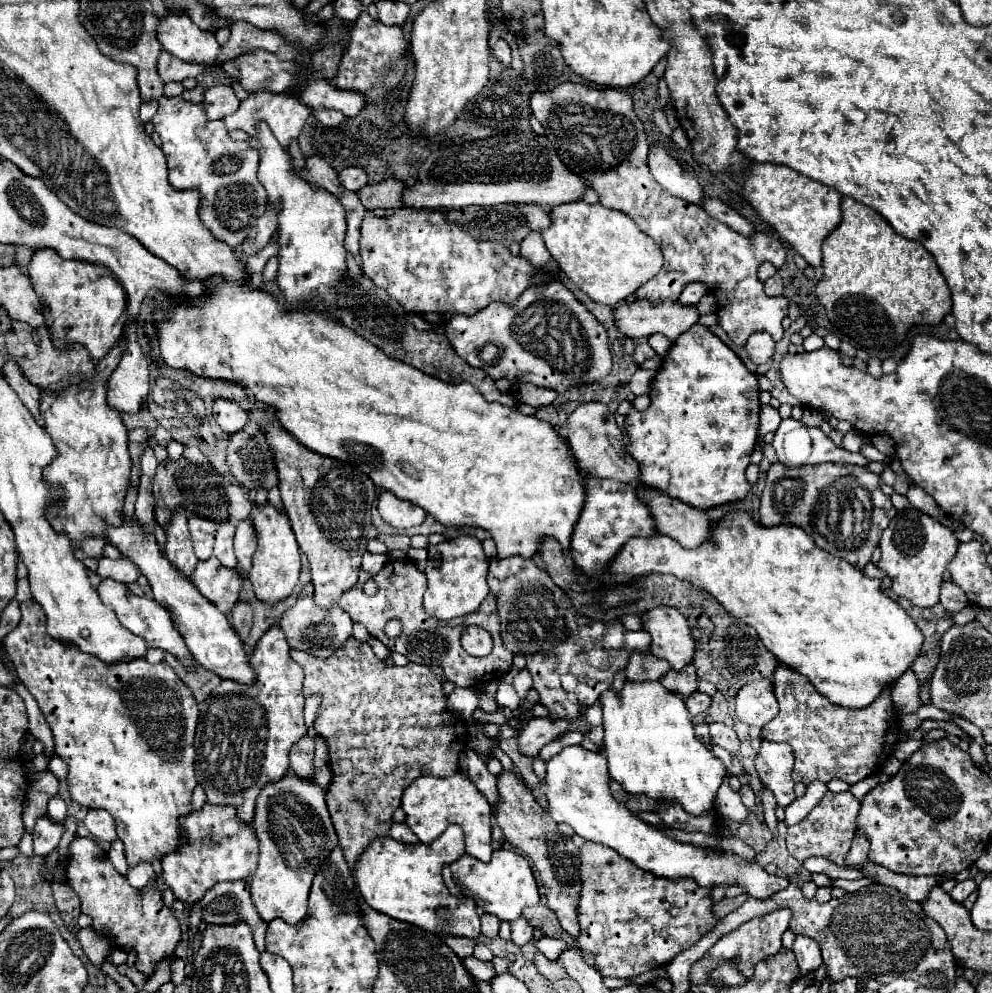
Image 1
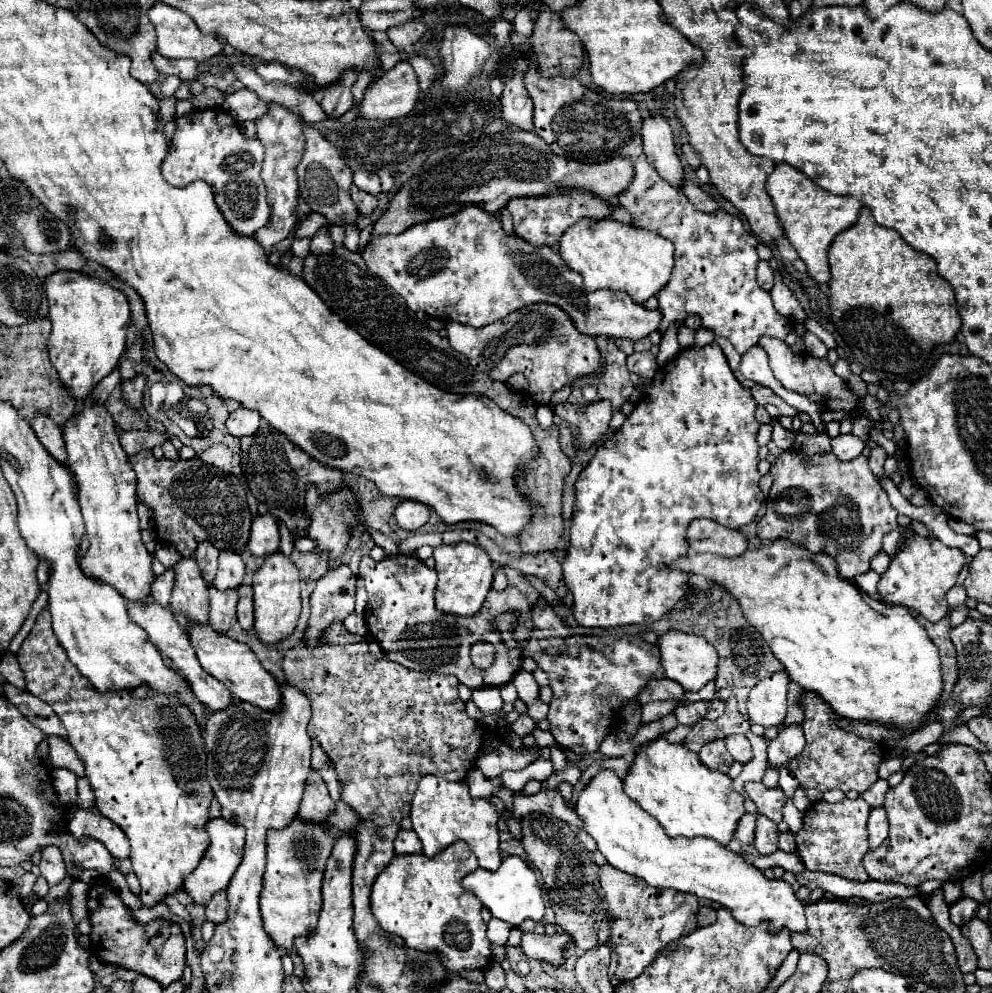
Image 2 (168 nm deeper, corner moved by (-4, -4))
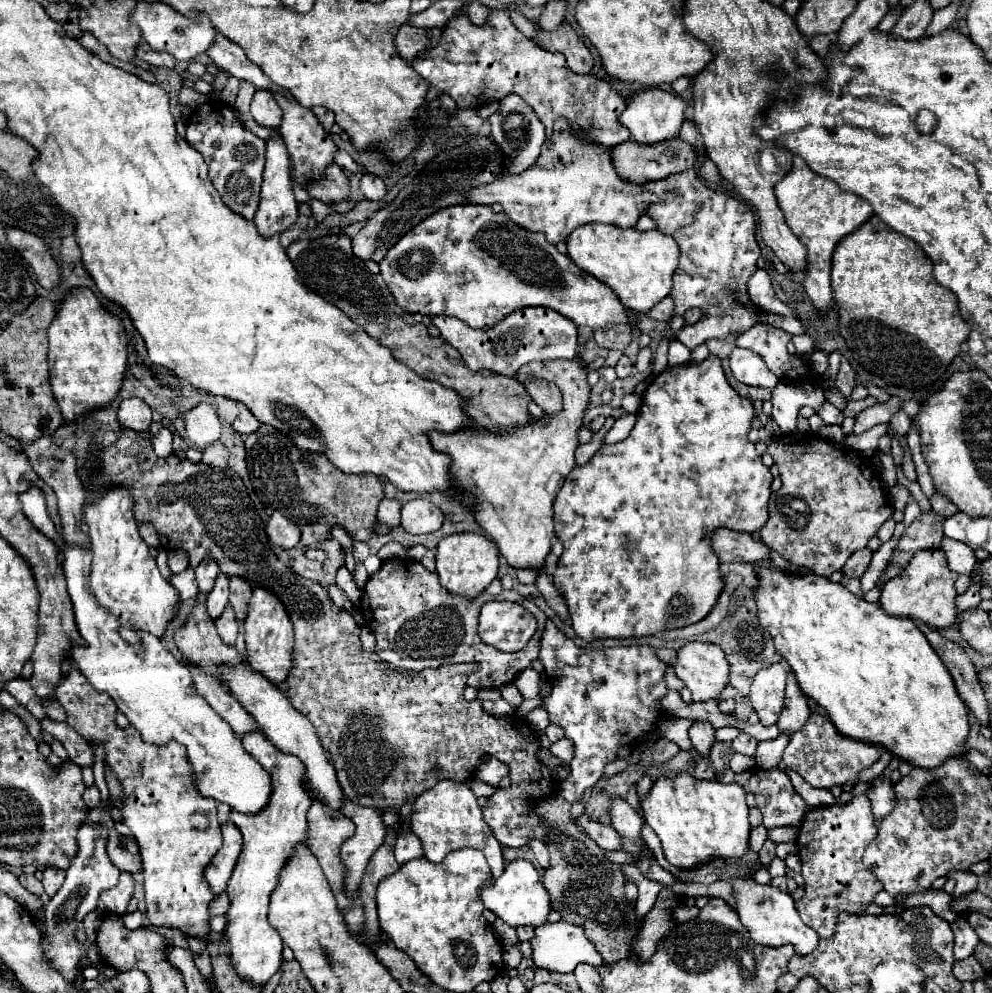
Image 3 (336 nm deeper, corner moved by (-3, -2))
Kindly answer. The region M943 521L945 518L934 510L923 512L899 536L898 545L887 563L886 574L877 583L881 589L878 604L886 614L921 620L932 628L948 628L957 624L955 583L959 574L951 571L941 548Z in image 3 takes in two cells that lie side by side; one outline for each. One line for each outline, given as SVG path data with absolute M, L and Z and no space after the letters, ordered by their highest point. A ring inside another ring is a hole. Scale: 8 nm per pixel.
M934 510L923 512L903 531L903 535L899 536L898 545L891 555L890 562L887 563L886 574L877 583L879 588L883 587L883 584L889 579L893 579L895 575L899 575L908 562L913 559L914 554L917 554L917 551L941 548L943 521L945 518Z
M942 548L917 551L899 575L881 587L879 606L888 615L911 617L932 628L948 628L957 624L955 583L959 574L951 571Z

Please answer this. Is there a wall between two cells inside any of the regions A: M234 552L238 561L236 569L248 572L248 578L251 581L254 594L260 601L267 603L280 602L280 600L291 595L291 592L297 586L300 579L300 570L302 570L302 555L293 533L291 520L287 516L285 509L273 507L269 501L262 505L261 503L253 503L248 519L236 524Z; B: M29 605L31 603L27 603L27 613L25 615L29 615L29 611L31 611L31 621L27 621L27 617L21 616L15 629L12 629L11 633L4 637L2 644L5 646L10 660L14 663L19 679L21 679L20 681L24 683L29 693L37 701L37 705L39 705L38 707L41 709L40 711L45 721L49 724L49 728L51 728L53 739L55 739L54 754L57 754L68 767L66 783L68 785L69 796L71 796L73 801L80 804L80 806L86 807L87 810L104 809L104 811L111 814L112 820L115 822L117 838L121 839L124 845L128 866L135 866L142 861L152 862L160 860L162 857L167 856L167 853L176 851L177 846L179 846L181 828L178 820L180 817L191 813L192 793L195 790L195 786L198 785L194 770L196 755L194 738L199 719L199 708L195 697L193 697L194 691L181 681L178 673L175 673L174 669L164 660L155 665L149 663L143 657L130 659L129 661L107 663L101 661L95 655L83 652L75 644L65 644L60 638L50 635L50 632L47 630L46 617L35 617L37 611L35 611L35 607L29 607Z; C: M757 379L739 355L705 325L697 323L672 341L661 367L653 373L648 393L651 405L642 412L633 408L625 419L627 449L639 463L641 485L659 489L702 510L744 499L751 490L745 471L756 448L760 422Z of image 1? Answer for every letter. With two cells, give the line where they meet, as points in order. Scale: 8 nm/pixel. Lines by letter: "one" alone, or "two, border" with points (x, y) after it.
A: two, border (248, 519), (256, 538), (256, 548), (252, 554), (251, 567), (248, 572)
B: one
C: one

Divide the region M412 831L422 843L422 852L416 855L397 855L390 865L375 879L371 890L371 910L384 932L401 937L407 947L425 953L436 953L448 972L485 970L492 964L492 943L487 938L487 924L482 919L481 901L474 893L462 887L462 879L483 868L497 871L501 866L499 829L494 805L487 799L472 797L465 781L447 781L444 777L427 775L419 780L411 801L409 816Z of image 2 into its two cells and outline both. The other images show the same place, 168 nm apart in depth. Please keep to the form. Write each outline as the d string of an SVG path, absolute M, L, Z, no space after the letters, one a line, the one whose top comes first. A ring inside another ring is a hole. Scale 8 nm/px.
M436 775L422 777L411 801L408 817L412 822L412 831L421 840L422 853L427 857L433 858L455 841L464 841L476 855L479 868L497 871L501 866L502 851L497 828L499 814L487 799L472 797L465 781L447 781Z
M455 841L433 858L422 852L416 855L397 855L375 879L371 890L371 910L384 932L401 937L407 947L425 953L436 953L448 972L485 970L492 964L492 943L487 938L487 924L482 919L481 901L462 887L462 879L479 868L477 857L464 841Z

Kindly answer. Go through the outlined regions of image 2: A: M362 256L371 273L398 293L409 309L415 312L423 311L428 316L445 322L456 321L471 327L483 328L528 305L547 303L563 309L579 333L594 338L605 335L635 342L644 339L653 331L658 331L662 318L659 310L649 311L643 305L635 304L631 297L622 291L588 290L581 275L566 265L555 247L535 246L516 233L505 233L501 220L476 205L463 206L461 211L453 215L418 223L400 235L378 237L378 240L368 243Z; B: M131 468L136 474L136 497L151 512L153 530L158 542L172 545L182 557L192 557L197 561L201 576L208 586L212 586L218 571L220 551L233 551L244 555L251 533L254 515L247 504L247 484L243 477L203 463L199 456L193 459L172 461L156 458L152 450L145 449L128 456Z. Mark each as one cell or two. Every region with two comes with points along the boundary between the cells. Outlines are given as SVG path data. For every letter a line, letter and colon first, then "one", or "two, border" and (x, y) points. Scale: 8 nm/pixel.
A: one
B: two, border (219, 552), (209, 541), (205, 540), (194, 550), (194, 557)

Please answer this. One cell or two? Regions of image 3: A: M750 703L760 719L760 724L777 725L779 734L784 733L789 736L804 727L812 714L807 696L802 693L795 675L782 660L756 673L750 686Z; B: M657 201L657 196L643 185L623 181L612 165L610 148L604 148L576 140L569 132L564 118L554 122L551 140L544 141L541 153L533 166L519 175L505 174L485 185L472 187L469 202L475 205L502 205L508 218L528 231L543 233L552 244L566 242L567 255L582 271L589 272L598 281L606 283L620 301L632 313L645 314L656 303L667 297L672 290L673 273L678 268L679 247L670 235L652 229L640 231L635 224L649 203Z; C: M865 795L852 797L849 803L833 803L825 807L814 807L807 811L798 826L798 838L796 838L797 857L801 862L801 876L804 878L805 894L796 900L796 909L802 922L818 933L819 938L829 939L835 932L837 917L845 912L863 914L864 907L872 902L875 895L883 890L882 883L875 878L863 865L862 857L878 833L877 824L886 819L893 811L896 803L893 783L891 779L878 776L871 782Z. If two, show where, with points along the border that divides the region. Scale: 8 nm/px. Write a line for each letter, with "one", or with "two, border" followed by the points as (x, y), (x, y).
A: two, border (790, 671), (786, 676), (783, 704), (775, 722), (776, 724)
B: two, border (634, 227), (616, 226), (604, 222), (588, 222), (578, 226), (565, 240)
C: two, border (865, 793), (869, 800), (873, 821), (876, 824)

